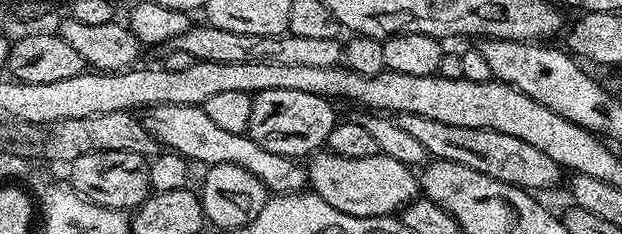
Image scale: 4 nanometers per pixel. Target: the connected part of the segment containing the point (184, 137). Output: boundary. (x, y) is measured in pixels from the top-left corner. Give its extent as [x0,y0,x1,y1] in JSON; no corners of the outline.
[139,104,308,194]

